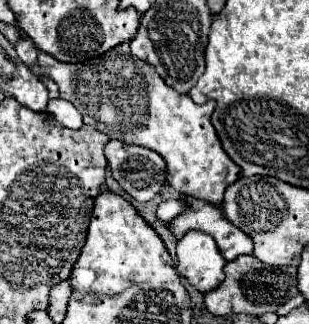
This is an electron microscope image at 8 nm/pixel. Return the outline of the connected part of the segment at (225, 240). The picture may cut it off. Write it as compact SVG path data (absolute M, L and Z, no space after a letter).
M183 196L181 200L185 202L187 210L175 216L171 222L167 222L169 230L177 240L181 240L185 232L191 232L191 230L205 232L215 238L217 248L227 262L235 260L239 254L253 252L253 240L235 224L225 220L223 212L217 206L197 200L193 196Z

